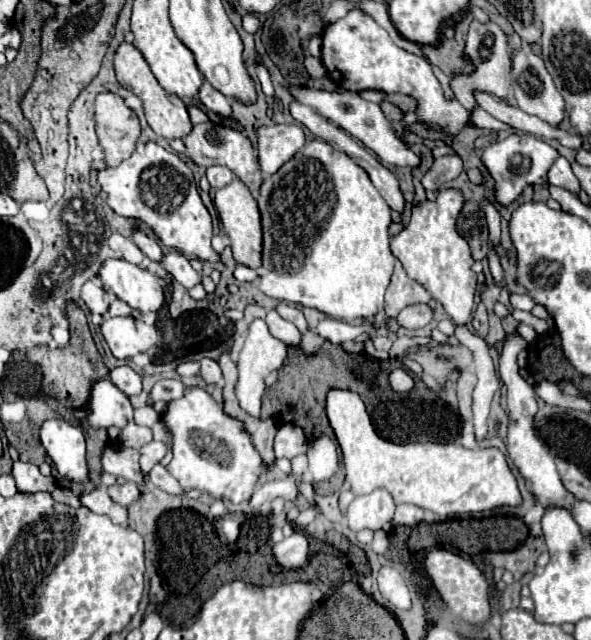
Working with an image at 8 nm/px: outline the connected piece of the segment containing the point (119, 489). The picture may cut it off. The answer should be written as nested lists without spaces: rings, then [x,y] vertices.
[[[127,482],[127,484],[113,484],[113,486],[107,488],[107,492],[109,492],[111,500],[121,504],[123,508],[127,508],[131,502],[135,502],[139,498],[139,494],[141,494],[137,484],[131,484],[131,482]]]

